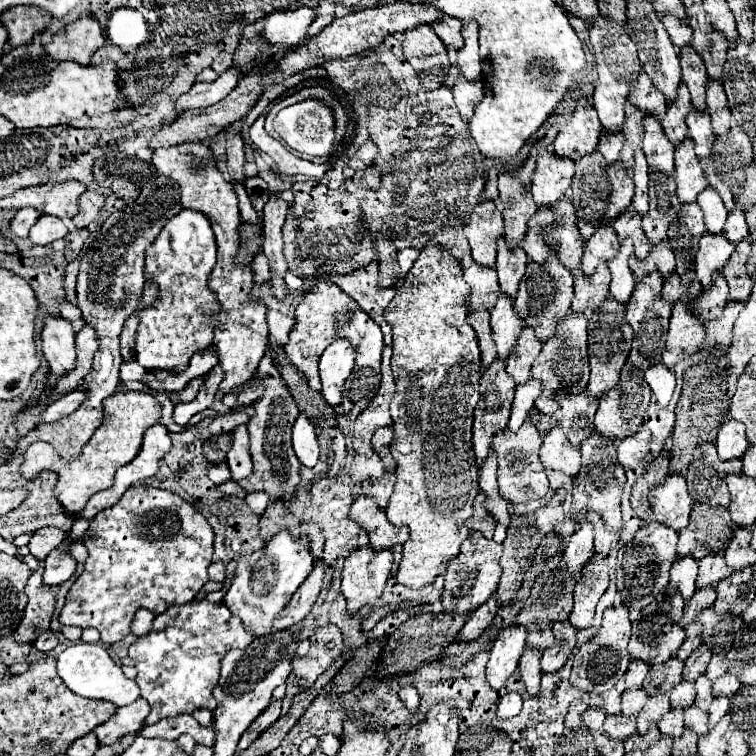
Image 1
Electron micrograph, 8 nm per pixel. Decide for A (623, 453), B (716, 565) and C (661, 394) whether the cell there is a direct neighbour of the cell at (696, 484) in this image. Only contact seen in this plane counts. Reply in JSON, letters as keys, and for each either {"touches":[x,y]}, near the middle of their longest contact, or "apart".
{"A":"apart","B":"apart","C":"apart"}

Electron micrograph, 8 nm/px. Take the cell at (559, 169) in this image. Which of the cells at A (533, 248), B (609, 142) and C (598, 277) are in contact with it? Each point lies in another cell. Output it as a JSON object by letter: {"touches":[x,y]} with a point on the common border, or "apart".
{"A":{"touches":[552,205]},"B":"apart","C":"apart"}

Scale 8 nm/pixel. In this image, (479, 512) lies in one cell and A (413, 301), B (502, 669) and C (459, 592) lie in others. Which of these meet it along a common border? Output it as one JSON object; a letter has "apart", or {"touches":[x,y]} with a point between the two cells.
{"A":{"touches":[472,512]},"B":"apart","C":{"touches":[481,533]}}

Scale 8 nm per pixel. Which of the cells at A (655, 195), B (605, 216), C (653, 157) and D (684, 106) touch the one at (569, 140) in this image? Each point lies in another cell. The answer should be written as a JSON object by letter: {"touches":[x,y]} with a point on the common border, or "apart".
{"A":"apart","B":{"touches":[589,155]},"C":"apart","D":"apart"}

